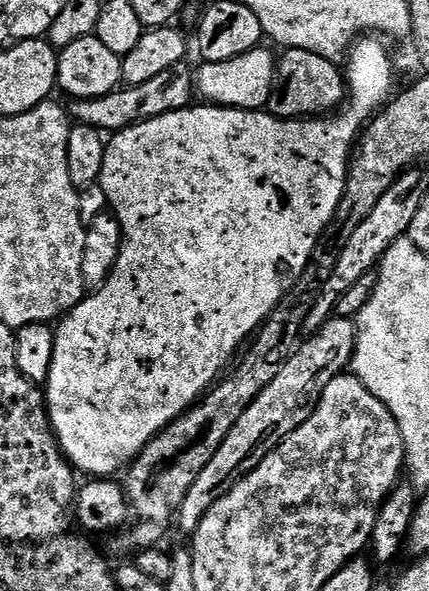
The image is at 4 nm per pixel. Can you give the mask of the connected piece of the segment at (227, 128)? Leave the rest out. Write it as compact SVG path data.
M363 36L350 47L348 61L344 66L348 97L336 116L287 120L261 110L233 110L231 106L191 104L183 110L168 112L164 116L156 116L152 120L144 120L135 126L119 130L107 141L100 185L104 190L106 205L118 219L122 229L120 256L105 284L87 293L82 301L73 306L69 314L57 323L54 330L52 368L44 383L50 426L54 429L54 437L58 439L66 461L75 471L83 470L88 474L86 476L93 476L95 479L109 479L111 476L118 476L129 462L137 463L142 449L157 434L161 434L167 426L181 418L190 407L198 405L203 395L223 377L224 371L231 365L230 357L234 353L237 355L247 345L251 335L293 290L300 276L306 271L316 244L321 242L322 233L334 221L338 205L344 196L346 173L350 171L352 144L359 141L368 123L391 101L395 93L394 62L390 59L385 44L387 45L381 37Z

